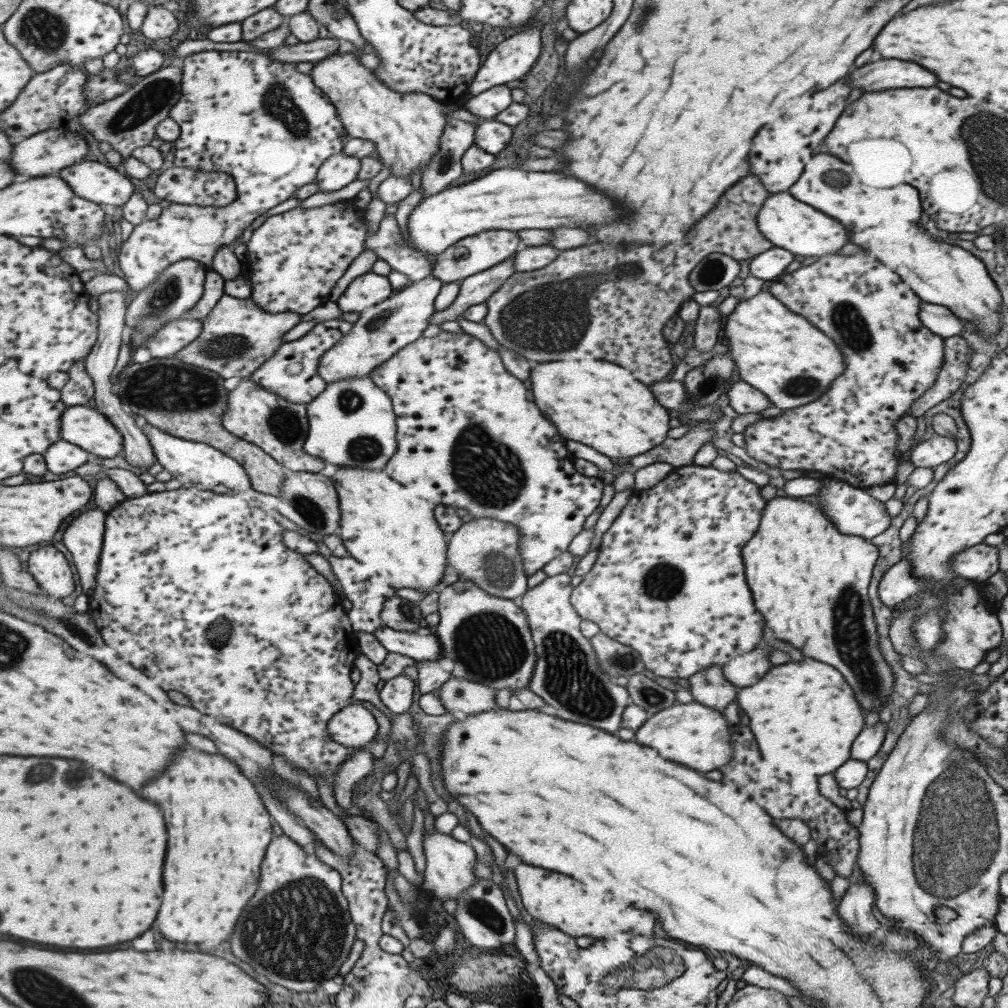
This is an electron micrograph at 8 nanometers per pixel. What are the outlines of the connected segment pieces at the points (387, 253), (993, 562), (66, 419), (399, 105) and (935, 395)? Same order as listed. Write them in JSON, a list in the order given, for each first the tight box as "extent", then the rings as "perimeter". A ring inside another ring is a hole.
[{"extent":[363,215,431,282],"perimeter":[[[383,215],[376,232],[365,234],[363,250],[372,250],[379,259],[389,264],[391,270],[405,274],[412,282],[431,275],[429,260],[423,253],[405,246],[397,228],[394,215]]]},{"extent":[949,543,998,582],"perimeter":[[[985,543],[969,546],[951,558],[949,569],[960,577],[983,582],[998,569],[997,548]]]},{"extent":[59,405,123,458],"perimeter":[[[84,405],[66,407],[59,416],[60,439],[76,444],[79,448],[97,457],[113,458],[123,450],[123,438],[103,413]]]},{"extent":[309,52,457,177],"perimeter":[[[335,52],[321,60],[315,62],[309,76],[313,84],[327,95],[329,101],[334,106],[339,122],[351,138],[358,138],[375,143],[377,160],[382,162],[381,166],[387,166],[389,176],[407,177],[411,176],[413,170],[418,166],[425,170],[431,155],[439,147],[439,137],[443,134],[447,109],[451,111],[457,109],[456,106],[443,107],[440,103],[435,103],[427,95],[413,93],[399,93],[387,87],[383,81],[375,77],[374,70],[365,68],[353,52]]]},{"extent":[906,337,972,416],"perimeter":[[[949,337],[942,339],[942,349],[943,362],[933,385],[911,402],[910,408],[906,411],[907,416],[922,416],[925,411],[949,398],[962,384],[972,352],[969,342],[963,340],[963,337]]]}]

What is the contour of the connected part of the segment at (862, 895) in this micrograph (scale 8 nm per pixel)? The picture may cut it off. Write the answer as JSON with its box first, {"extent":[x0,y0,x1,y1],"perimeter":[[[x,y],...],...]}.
{"extent":[836,877,879,934],"perimeter":[[[852,877],[850,886],[841,895],[837,902],[836,912],[844,921],[844,924],[851,926],[851,930],[859,934],[873,934],[879,928],[875,916],[871,913],[873,908],[874,889],[861,880],[861,877]]]}

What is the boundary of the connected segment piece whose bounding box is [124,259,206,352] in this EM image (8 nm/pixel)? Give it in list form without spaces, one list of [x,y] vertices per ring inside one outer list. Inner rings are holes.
[[[193,259],[177,260],[163,269],[155,281],[143,287],[132,301],[126,306],[124,325],[129,328],[129,344],[132,352],[145,347],[145,342],[169,320],[185,318],[185,314],[195,306],[195,302],[203,294],[203,278],[206,274],[205,266]]]

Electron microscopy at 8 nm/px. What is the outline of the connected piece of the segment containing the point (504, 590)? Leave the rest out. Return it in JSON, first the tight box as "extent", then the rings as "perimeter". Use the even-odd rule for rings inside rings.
{"extent":[445,517,527,600],"perimeter":[[[474,517],[471,521],[462,523],[451,533],[450,539],[445,541],[447,565],[453,566],[458,576],[473,582],[477,588],[483,589],[483,592],[511,600],[527,590],[527,576],[523,572],[523,562],[517,552],[517,541],[519,532],[513,524]]]}

